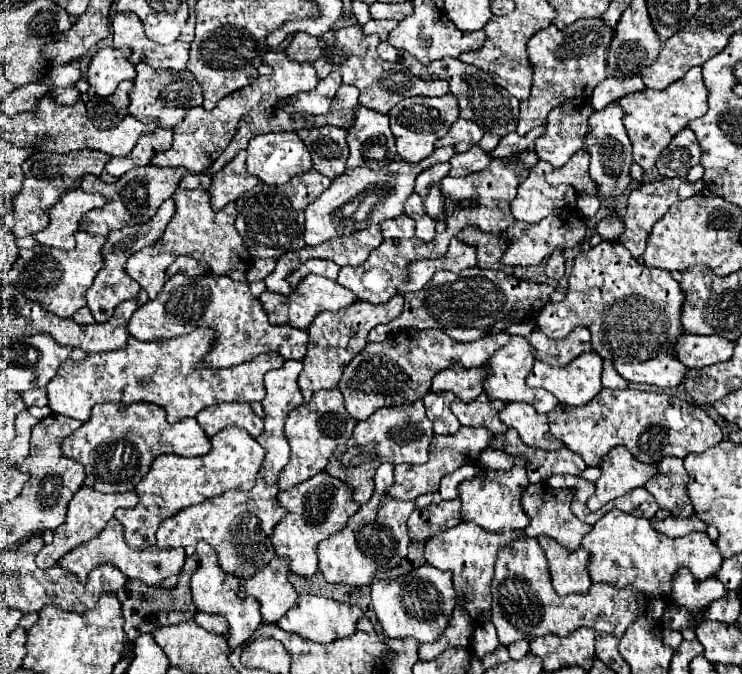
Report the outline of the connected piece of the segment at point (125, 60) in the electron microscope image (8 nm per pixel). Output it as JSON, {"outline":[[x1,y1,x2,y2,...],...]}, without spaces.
{"outline":[[99,49,89,65,87,83,95,89,95,95,107,97,111,95,121,81,131,81,135,77,135,67,129,61,129,49]]}

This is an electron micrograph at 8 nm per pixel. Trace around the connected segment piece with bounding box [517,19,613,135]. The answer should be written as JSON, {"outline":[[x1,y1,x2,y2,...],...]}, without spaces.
{"outline":[[579,19,569,27,555,29,549,25,537,31,527,41,529,65,533,69,533,85,527,101,521,101,519,125,517,133,525,135,529,129,543,125,547,113,559,107,565,99,591,95,595,85,599,85,607,77,607,49,611,43,613,31,603,25,601,19]]}

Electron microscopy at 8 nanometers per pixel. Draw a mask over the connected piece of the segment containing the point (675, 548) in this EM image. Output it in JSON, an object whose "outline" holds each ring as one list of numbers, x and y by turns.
{"outline":[[611,509,609,513,605,513,583,537,581,545,591,553,587,569,593,583,613,583,615,587,635,585,645,593,645,597,667,597,667,593,671,593,671,577,679,567,691,569,691,573,699,581,703,581,707,577,713,577,723,561,717,545,709,539,707,531,671,539,651,529,651,523,647,519,631,517,629,513,623,513,619,509]]}

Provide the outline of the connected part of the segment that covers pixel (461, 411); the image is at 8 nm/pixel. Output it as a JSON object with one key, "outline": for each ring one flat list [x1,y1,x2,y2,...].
{"outline":[[481,393,475,401,463,403,455,399,451,403,451,411,459,419,461,425,467,427,485,427,491,433,505,433,507,425,499,419,499,411,505,407,503,401,491,401,485,393]]}

